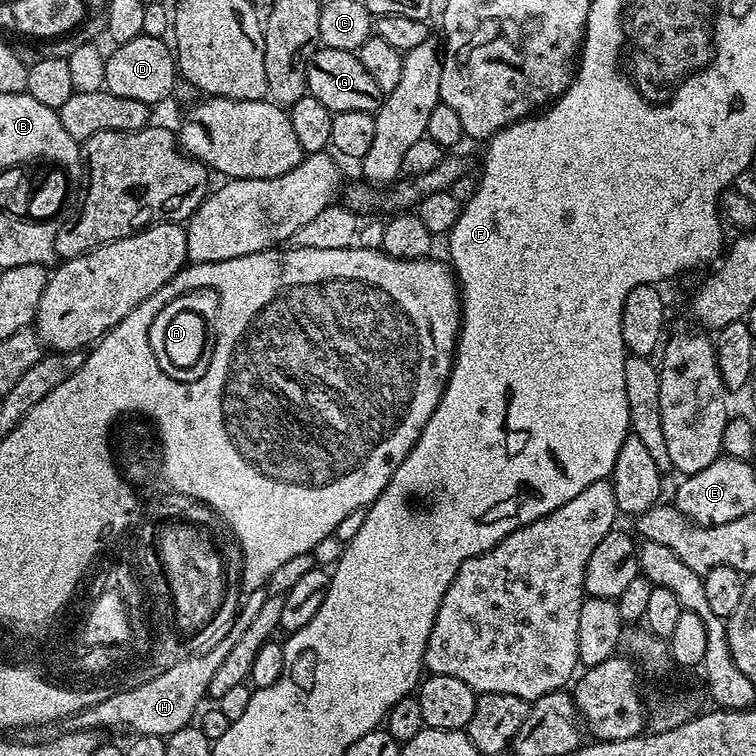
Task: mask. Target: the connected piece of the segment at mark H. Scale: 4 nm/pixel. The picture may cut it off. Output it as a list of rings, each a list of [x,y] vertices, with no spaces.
[[[263,591],[247,593],[235,609],[235,616],[229,630],[222,635],[220,641],[214,642],[210,650],[177,661],[164,673],[152,678],[150,682],[143,682],[142,685],[107,698],[104,702],[83,708],[74,717],[75,727],[80,730],[125,728],[128,734],[137,736],[154,734],[165,738],[174,734],[174,730],[189,727],[197,713],[201,711],[200,703],[208,696],[210,678],[214,678],[214,670],[218,670],[218,666],[222,666],[222,661],[226,659],[226,654],[230,654],[234,642],[238,642],[238,638],[242,638],[242,630],[247,630],[250,627],[250,621],[258,614],[264,598]]]

